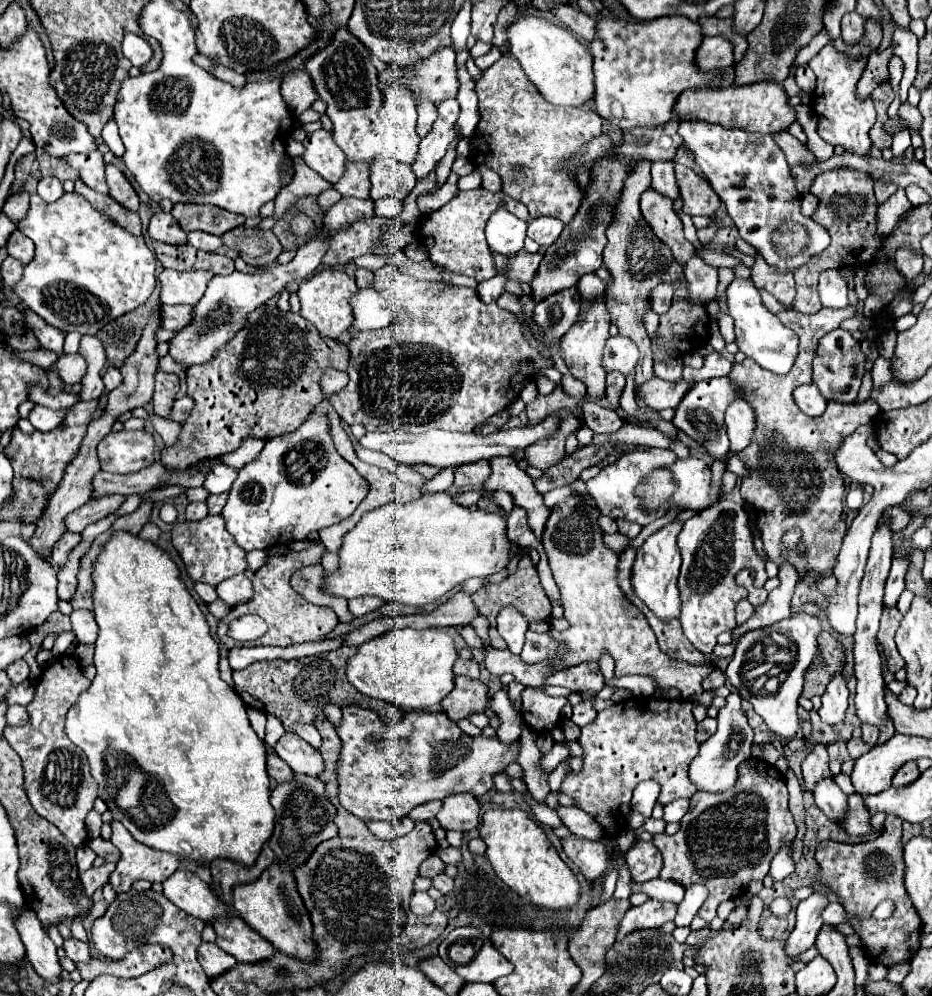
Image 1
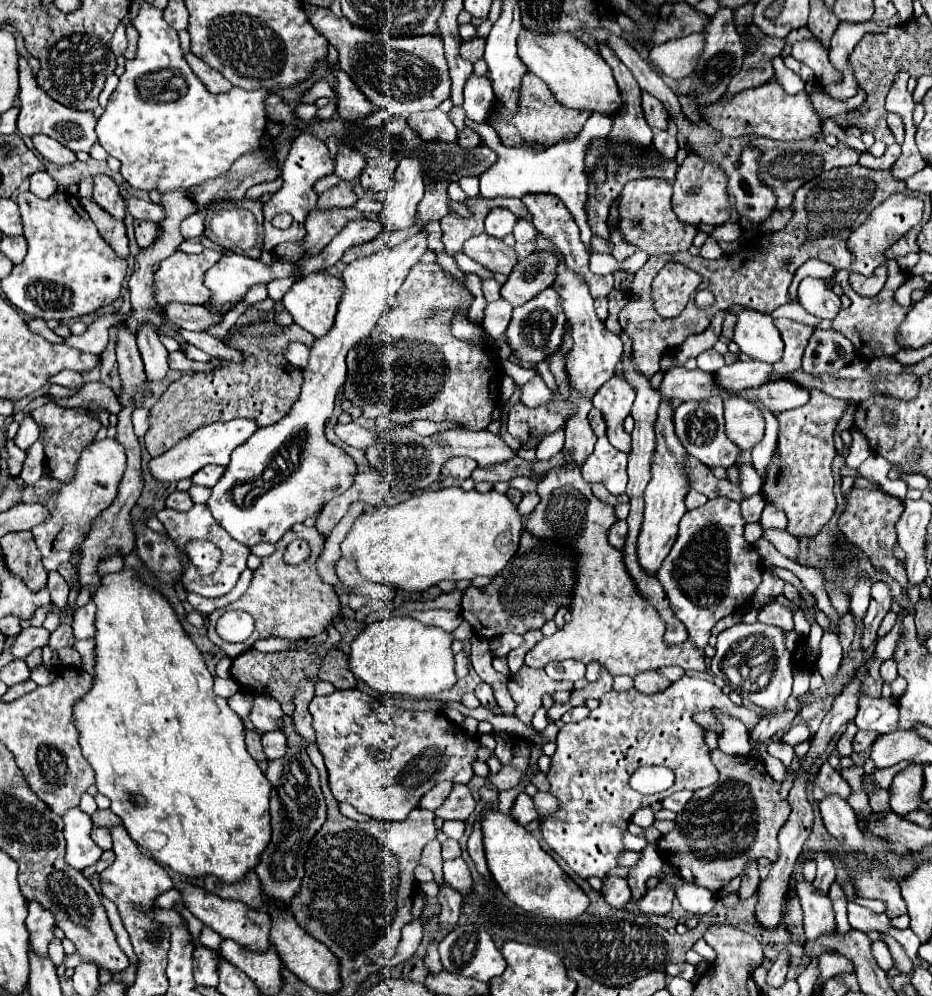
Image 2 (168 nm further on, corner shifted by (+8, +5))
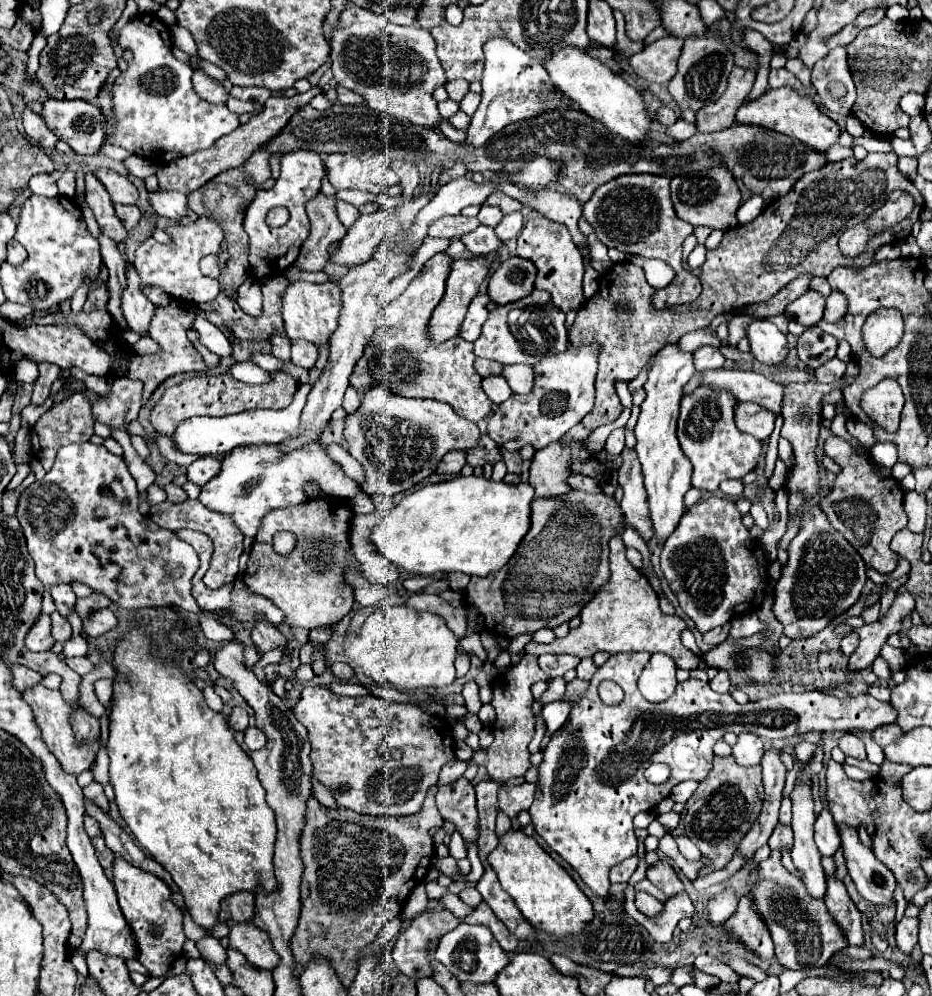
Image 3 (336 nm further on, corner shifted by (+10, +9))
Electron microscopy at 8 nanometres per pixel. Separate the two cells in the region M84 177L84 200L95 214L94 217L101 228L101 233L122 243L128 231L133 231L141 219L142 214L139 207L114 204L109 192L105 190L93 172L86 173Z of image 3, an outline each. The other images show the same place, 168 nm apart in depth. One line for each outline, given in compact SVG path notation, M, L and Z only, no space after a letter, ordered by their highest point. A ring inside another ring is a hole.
M93 172L86 173L84 177L84 200L87 201L95 214L94 217L101 228L101 233L118 241L118 243L122 243L126 239L128 231L125 230L125 226L122 225L114 212L114 203L109 192L105 190Z
M114 204L114 212L116 212L116 216L120 219L127 231L133 231L137 227L142 215L139 210L139 207L136 205Z

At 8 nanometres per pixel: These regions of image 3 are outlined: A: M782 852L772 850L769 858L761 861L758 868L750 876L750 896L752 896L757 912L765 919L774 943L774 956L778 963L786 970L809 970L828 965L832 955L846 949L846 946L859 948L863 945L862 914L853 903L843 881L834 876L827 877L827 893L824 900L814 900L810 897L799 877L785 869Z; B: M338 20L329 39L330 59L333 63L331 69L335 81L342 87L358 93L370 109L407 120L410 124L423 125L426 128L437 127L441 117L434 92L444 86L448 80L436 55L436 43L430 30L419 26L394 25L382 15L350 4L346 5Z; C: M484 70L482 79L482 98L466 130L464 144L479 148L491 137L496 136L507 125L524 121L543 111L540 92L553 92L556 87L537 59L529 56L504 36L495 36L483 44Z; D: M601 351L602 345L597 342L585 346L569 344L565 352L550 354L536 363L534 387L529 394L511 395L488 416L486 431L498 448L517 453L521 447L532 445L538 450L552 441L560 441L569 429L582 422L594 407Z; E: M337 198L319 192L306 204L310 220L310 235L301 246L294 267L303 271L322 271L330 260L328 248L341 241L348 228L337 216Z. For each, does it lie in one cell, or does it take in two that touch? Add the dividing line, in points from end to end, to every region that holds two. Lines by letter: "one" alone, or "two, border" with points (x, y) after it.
A: two, border (824, 900), (826, 911), (844, 937), (846, 945)
B: one
C: one
D: one
E: one

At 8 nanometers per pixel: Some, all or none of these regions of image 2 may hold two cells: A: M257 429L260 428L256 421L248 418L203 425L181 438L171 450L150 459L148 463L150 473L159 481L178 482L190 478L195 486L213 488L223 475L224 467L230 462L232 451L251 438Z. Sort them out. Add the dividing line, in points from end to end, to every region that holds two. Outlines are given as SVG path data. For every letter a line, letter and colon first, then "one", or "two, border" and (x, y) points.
A: two, border (223, 468), (218, 464), (205, 464), (190, 478)

